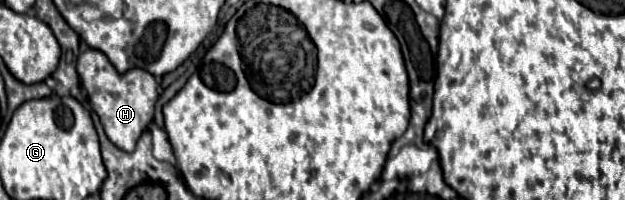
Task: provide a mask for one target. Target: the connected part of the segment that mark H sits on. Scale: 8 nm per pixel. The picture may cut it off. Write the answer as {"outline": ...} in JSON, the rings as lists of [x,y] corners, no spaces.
{"outline":[[[88,49],[78,57],[76,63],[82,87],[88,93],[90,105],[96,111],[96,115],[100,117],[100,123],[104,125],[104,131],[108,135],[108,139],[124,149],[124,151],[134,151],[138,137],[144,133],[144,129],[148,127],[148,123],[154,117],[154,105],[158,99],[158,83],[154,81],[154,77],[144,71],[144,69],[130,69],[128,73],[120,75],[114,65],[108,61],[108,57],[102,51],[96,49]]]}

